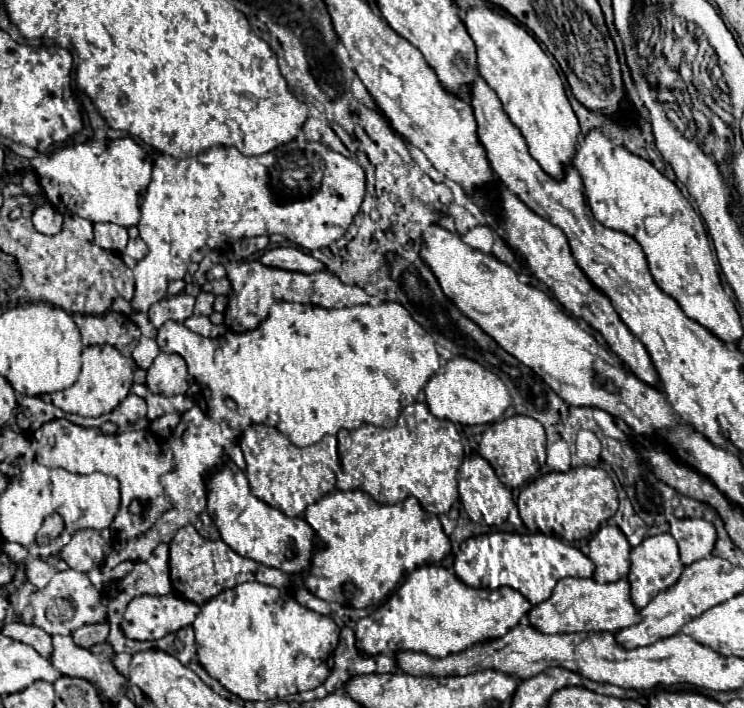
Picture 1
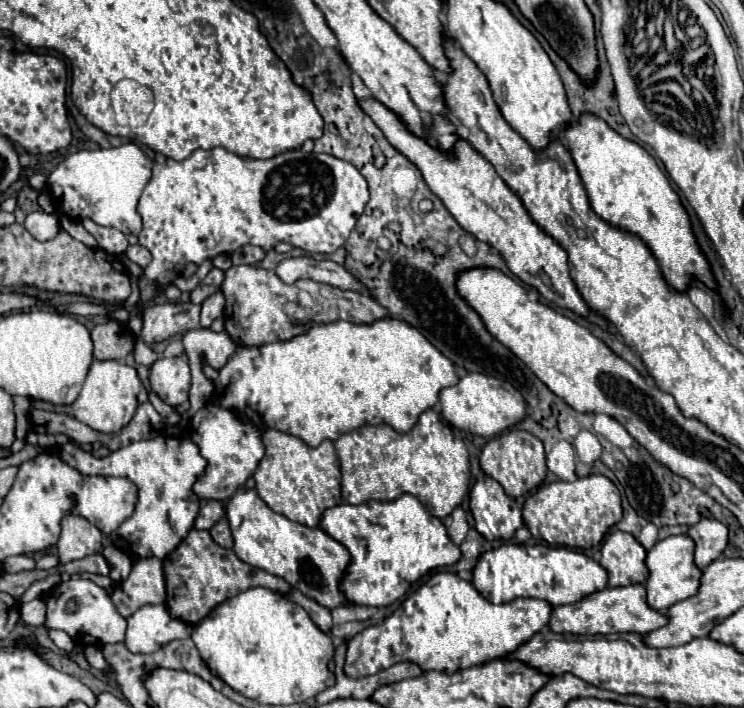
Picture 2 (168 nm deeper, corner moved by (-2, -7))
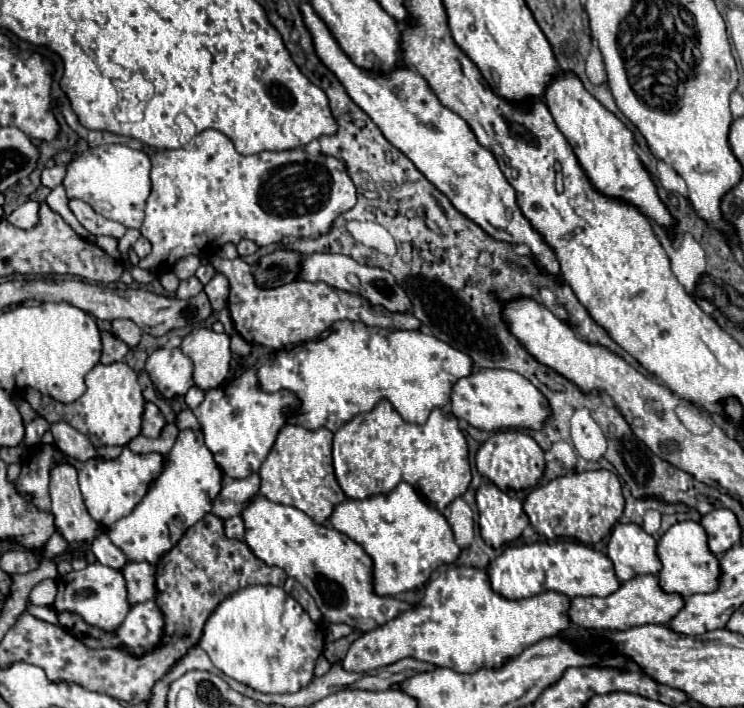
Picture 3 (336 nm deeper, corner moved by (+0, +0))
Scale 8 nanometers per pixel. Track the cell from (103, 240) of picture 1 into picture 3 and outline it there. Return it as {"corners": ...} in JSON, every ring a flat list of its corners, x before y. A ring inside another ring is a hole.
{"corners":[[69,199,69,209,73,211,73,215,77,217,77,221,93,235,111,235,111,237,123,237,125,235,125,227,117,221,109,221,103,215,95,213,85,201,79,199]]}

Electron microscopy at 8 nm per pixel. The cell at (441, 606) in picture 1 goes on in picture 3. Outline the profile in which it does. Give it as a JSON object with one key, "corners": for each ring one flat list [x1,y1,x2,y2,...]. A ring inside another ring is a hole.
{"corners":[[453,565,427,583,425,597,413,609,357,639,341,665,347,671,365,673,403,657,413,657,437,667,449,667,457,673,475,673,483,667,499,669,503,661,517,657,527,645,535,645,541,639,569,629,569,607,571,599,555,591,517,601,499,597,499,593,491,589,483,569]]}

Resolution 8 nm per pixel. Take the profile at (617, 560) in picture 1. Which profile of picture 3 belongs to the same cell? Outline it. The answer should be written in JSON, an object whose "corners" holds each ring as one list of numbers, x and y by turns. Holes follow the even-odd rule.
{"corners":[[615,525,607,547,607,555,615,565,619,581,647,573,655,575,661,569,657,557,657,541,649,533,645,533,641,525]]}

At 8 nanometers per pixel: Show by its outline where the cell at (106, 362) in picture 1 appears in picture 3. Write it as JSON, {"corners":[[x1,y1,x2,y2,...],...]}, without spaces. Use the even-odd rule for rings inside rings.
{"corners":[[111,363,111,365,95,365,87,377,87,391,83,397,79,397,73,403,61,403,55,401,47,395,41,395,35,389,25,389,25,401,49,423,69,423,77,431,89,437,89,441,95,447,103,445,119,445,125,447,133,437,141,433,141,423,143,423,143,409,145,409,145,399,137,381,137,373,127,365,127,363]]}

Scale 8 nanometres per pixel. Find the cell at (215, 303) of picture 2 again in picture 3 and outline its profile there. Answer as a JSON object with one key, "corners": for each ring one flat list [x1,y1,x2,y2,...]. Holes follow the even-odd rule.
{"corners":[[215,273,215,277,205,285,205,293,209,295,209,301,215,311,221,311,227,305,229,297,229,281,223,277,223,273]]}

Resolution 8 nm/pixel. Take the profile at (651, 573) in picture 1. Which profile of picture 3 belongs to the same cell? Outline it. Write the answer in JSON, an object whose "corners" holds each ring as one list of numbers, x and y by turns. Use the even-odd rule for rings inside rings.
{"corners":[[695,521,675,523,659,539,657,555,663,563,663,569,659,571,663,591,689,597,689,595,695,595,695,593,713,593,717,589,719,573,721,573,719,559,707,549,707,533,705,533,703,525,699,525]]}

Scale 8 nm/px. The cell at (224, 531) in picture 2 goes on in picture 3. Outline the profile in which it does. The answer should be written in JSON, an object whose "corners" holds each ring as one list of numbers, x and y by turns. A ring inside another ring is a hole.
{"corners":[[231,517,225,521,225,535,231,539,243,539,245,537,245,525,243,525,243,517]]}

